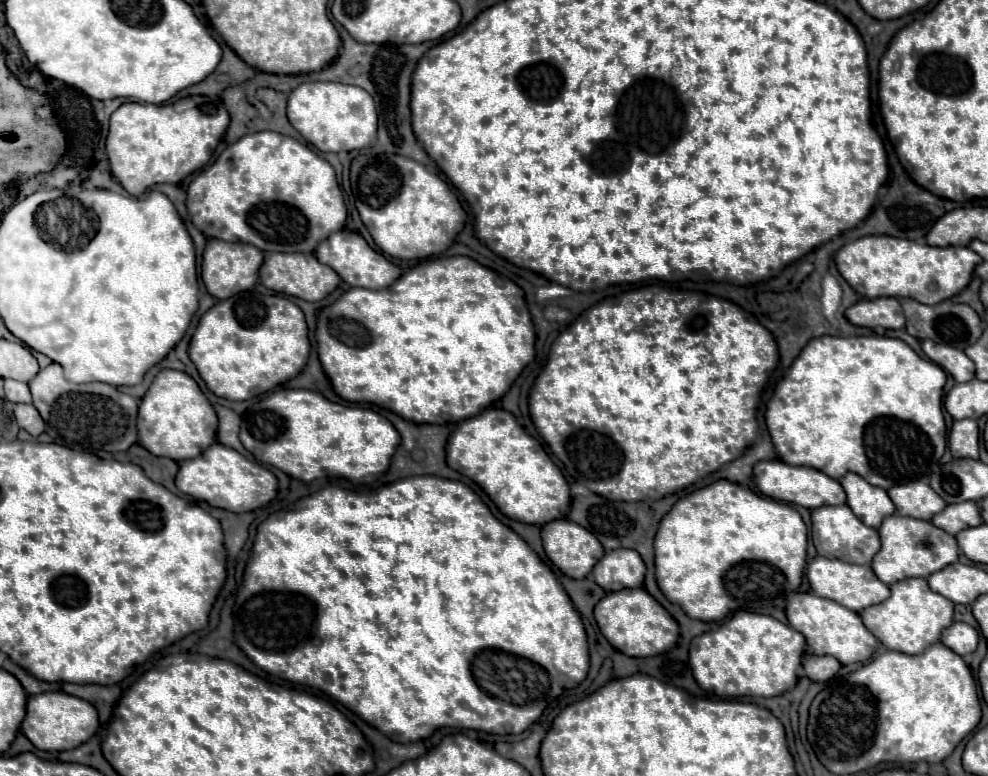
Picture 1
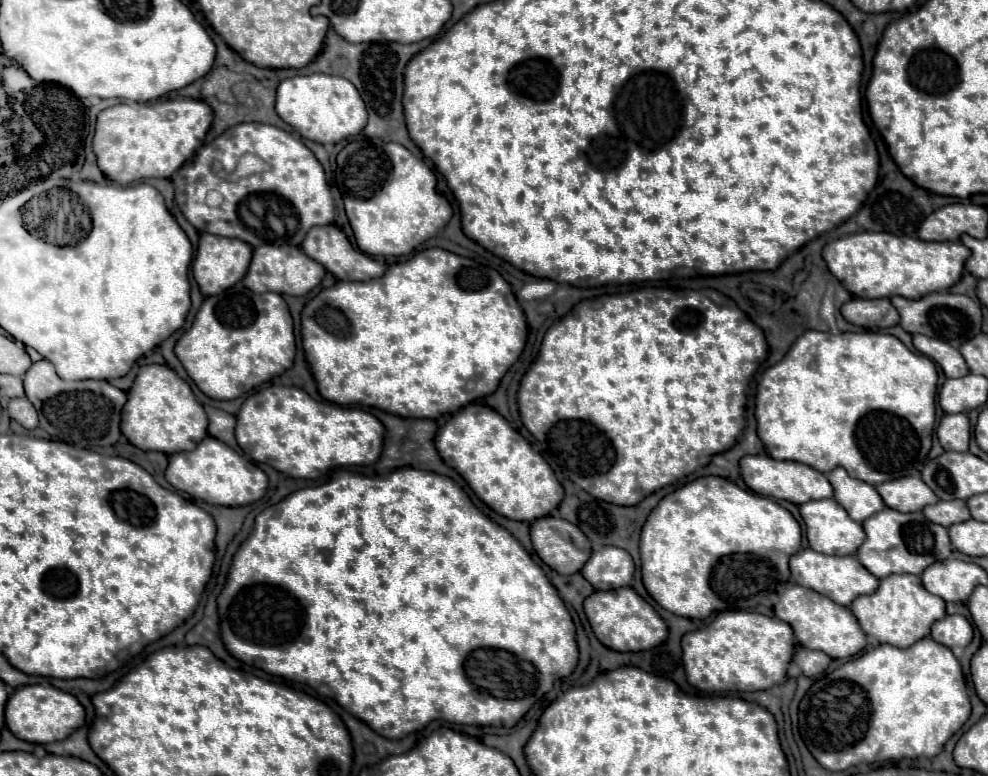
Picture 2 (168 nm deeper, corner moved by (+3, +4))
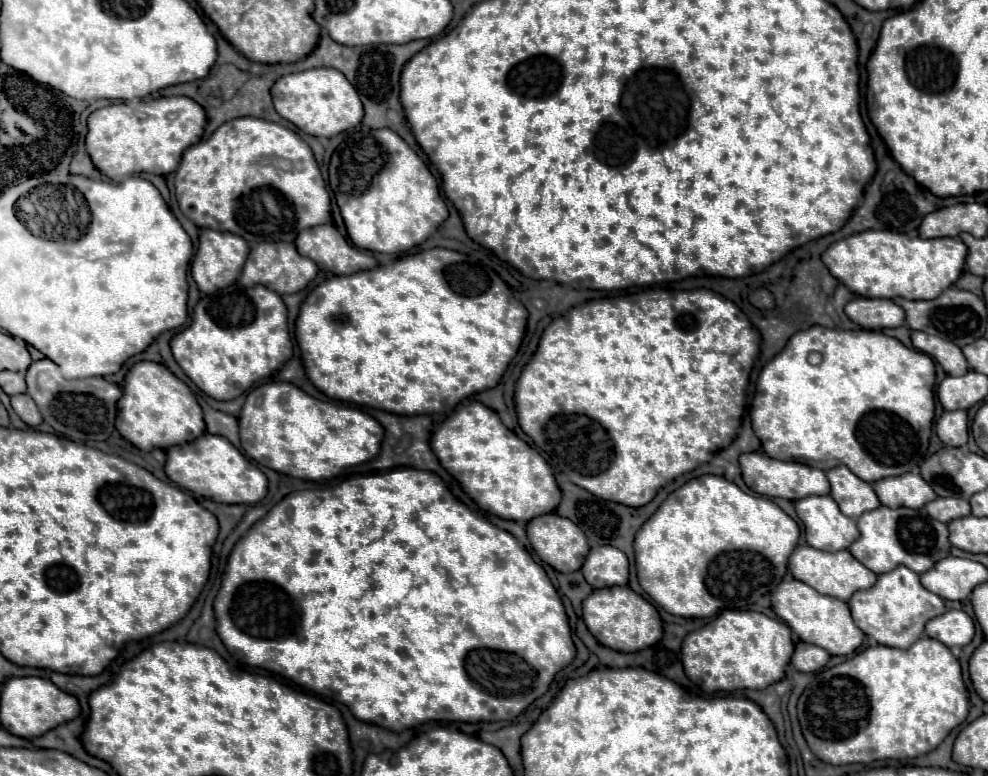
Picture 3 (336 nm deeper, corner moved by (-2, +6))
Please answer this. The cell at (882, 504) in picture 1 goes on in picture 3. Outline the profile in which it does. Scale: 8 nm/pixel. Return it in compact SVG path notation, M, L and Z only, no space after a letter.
M836 466L826 474L832 486L830 496L836 500L840 510L850 518L860 518L860 514L876 510L876 506L880 506L880 500L872 484L860 480L846 466Z

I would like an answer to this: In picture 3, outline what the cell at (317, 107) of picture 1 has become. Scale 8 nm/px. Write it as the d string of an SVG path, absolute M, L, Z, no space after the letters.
M314 68L306 72L296 72L280 76L272 86L272 100L276 112L292 122L306 134L318 138L332 138L344 130L358 126L364 118L364 106L356 88L346 80L346 76L334 68Z

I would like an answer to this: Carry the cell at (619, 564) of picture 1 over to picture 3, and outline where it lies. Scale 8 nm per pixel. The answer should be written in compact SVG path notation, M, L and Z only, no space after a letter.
M598 546L592 548L584 566L582 574L592 588L610 588L610 586L624 586L628 584L628 558L622 550L614 546Z

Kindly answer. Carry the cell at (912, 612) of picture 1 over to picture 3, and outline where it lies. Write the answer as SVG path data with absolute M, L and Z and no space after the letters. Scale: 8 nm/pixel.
M898 566L892 572L880 574L876 586L870 590L858 590L850 600L848 606L852 610L852 618L856 626L878 644L894 646L894 648L908 648L924 634L924 626L928 620L946 612L944 600L938 594L926 590L920 582L920 576L906 566Z

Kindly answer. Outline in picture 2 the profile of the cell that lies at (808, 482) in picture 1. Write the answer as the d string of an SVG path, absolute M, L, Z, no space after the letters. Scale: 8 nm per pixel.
M767 454L743 456L739 464L741 464L743 482L747 484L747 488L751 488L753 492L757 492L761 496L769 496L775 500L789 500L793 504L803 504L807 500L821 500L821 498L833 496L833 486L829 484L827 476L807 464L781 462L781 460L775 460Z

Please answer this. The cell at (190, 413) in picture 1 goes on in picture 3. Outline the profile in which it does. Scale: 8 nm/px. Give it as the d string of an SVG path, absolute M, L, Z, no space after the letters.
M138 362L126 374L122 386L124 396L118 402L118 432L140 450L162 448L168 450L178 444L192 442L200 438L206 430L204 414L196 402L192 390L178 380L164 364L158 362Z

